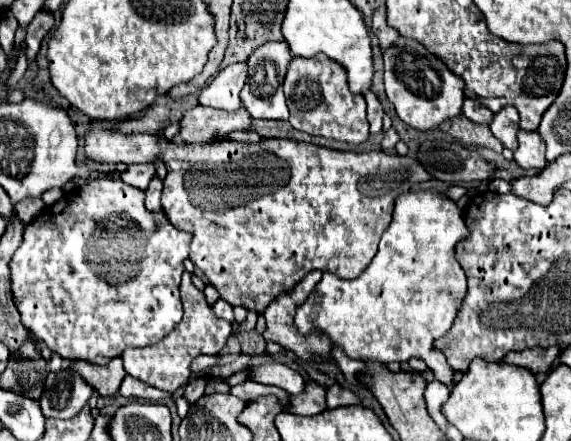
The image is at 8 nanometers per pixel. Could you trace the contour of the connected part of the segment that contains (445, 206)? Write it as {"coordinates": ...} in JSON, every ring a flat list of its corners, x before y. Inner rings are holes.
{"coordinates":[[405,192,395,200,393,220,381,236,379,250,371,264,353,280,337,278,335,274,323,274,311,296,295,312,297,332,311,334,321,332,329,338,331,346,339,346,353,360,375,360,381,364,407,362,409,358,421,358,443,384,453,382,453,370,449,368,443,352,437,352,435,340,443,336,459,310,459,304,467,292,465,272,453,256,453,248,459,238,467,234,463,212,453,200,437,192]]}

